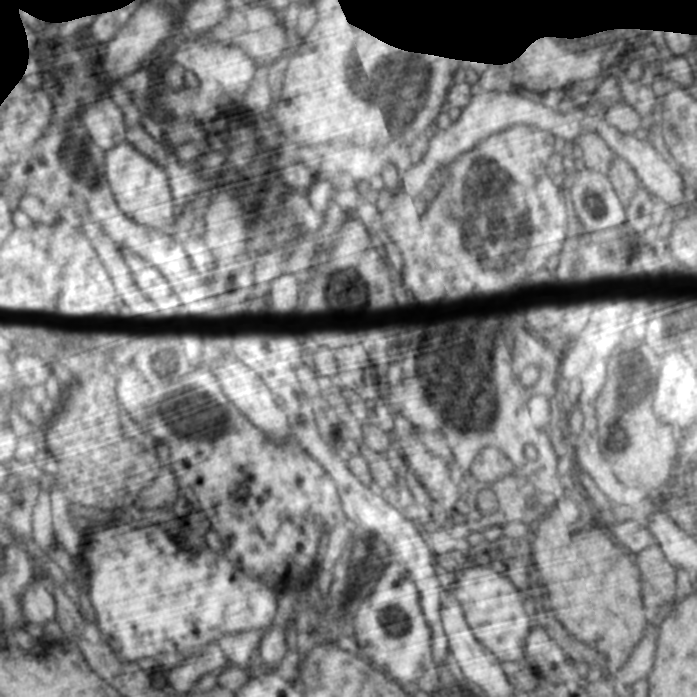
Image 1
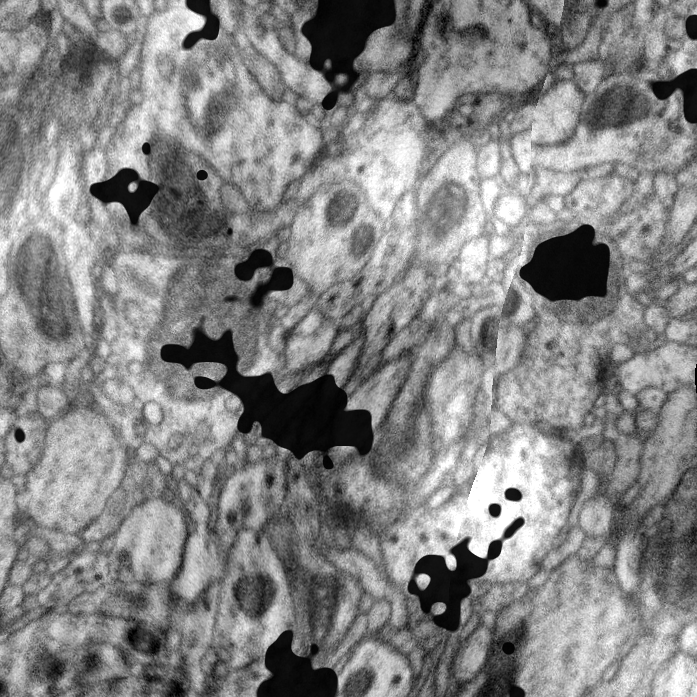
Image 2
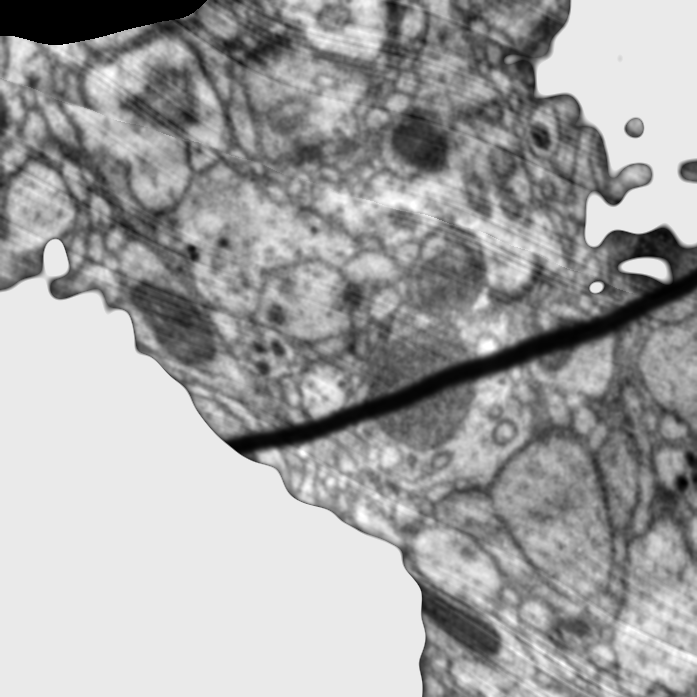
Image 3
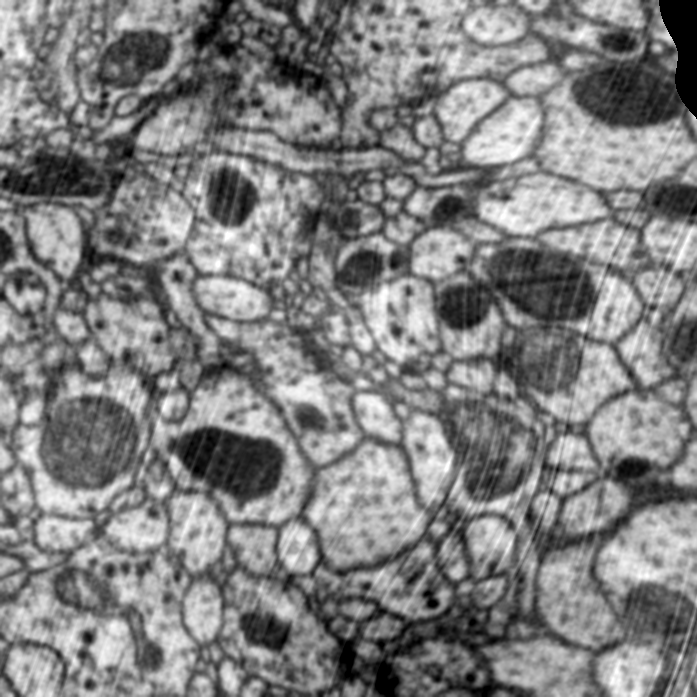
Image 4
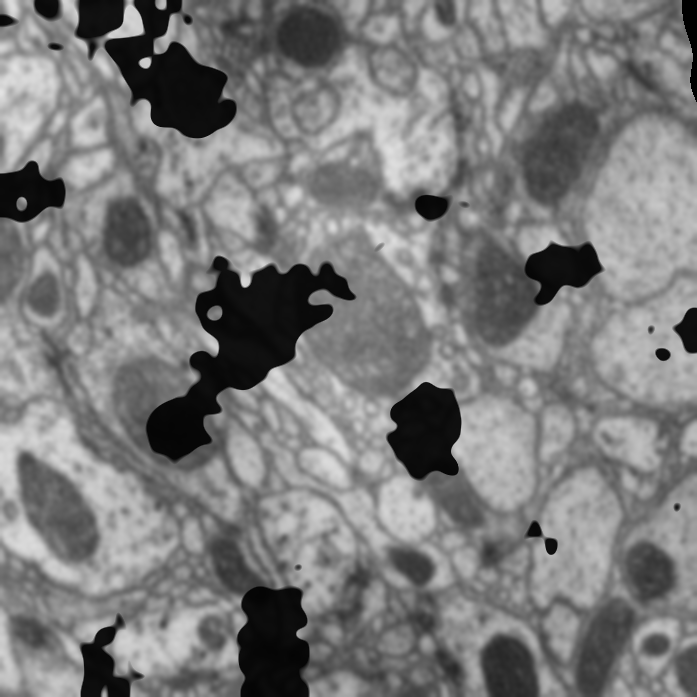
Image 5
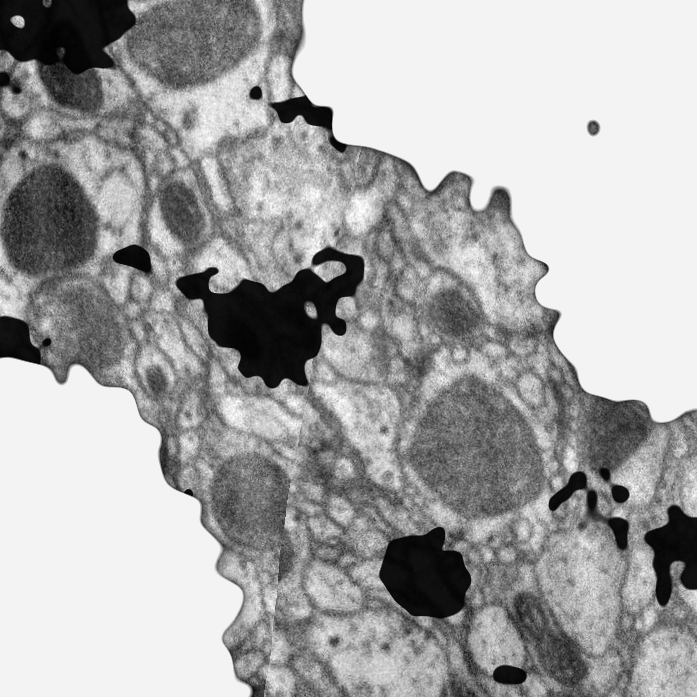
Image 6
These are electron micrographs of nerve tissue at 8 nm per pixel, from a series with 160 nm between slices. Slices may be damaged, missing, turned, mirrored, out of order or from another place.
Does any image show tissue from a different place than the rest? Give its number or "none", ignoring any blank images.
4

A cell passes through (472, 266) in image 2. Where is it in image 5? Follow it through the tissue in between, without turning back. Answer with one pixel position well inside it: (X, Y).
(86, 282)

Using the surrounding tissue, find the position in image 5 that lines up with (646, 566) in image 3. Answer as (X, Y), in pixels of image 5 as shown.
(567, 481)

